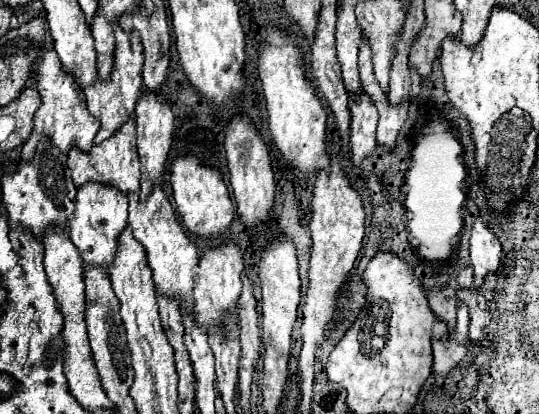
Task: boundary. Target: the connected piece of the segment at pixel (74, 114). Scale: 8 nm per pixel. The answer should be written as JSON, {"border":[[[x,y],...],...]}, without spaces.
{"border":[[[46,49],[42,53],[40,63],[34,65],[32,79],[36,81],[36,91],[40,93],[42,105],[40,105],[38,113],[34,115],[34,129],[22,149],[22,159],[32,159],[34,147],[42,137],[48,137],[52,141],[52,145],[56,145],[64,153],[70,151],[72,143],[78,145],[82,151],[88,151],[92,147],[92,141],[94,141],[98,129],[100,129],[100,125],[98,125],[100,121],[88,113],[84,95],[78,91],[76,79],[64,71],[54,49]]]}

